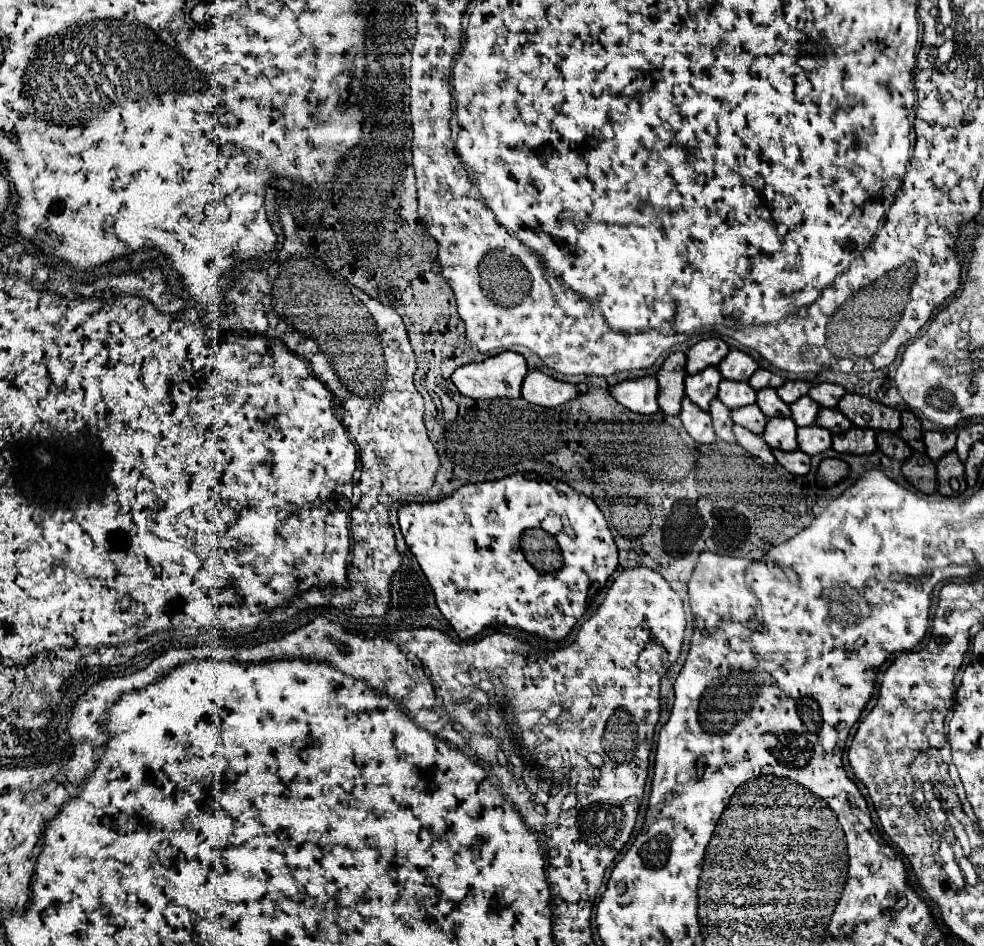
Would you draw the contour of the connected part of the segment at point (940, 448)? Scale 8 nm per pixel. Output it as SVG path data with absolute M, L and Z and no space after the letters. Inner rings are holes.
M925 432L923 434L923 442L927 446L927 456L931 460L939 460L945 452L953 450L955 446L955 432L947 432L947 434L941 434L941 432Z

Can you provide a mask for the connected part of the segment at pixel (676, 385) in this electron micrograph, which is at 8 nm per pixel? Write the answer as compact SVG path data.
M673 352L667 356L663 362L661 370L657 372L657 384L659 384L659 394L657 394L657 404L665 414L677 416L681 410L681 400L685 396L683 380L685 380L685 354L683 352Z

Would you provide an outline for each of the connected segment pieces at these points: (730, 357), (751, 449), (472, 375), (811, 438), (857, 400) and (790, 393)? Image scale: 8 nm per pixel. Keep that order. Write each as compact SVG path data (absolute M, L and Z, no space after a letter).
M731 350L723 358L723 362L719 362L717 368L725 380L745 380L747 382L751 374L757 370L757 362L741 350Z
M733 426L733 434L735 434L735 438L737 438L737 444L739 444L741 448L745 448L749 454L761 458L761 460L767 462L767 464L775 464L775 456L773 456L773 452L771 452L771 448L763 442L761 436L751 434L751 432L749 432L747 428L743 428L743 426Z
M501 352L483 362L471 362L453 372L453 382L461 394L479 400L479 398L519 398L521 382L527 374L525 358L517 352Z
M815 424L797 428L797 442L799 442L801 452L815 456L815 454L821 454L831 448L831 432L823 430L821 426L815 426Z
M845 394L837 406L857 428L873 428L897 432L901 426L901 412L897 408L873 402L859 394Z
M787 380L781 388L777 388L777 394L785 404L791 404L797 398L805 396L809 392L809 388L811 388L811 382L807 382L807 380Z

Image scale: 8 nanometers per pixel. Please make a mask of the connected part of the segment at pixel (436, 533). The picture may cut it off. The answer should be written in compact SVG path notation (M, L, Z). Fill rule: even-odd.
M513 474L501 480L461 486L451 496L435 502L403 504L399 508L399 526L409 550L415 554L435 592L441 614L449 620L461 640L473 638L494 622L547 640L563 640L585 612L591 582L607 582L617 568L617 546L603 512L589 496L551 476L531 478ZM529 528L543 528L557 540L563 554L563 566L555 574L541 574L525 560L519 548L519 536Z

